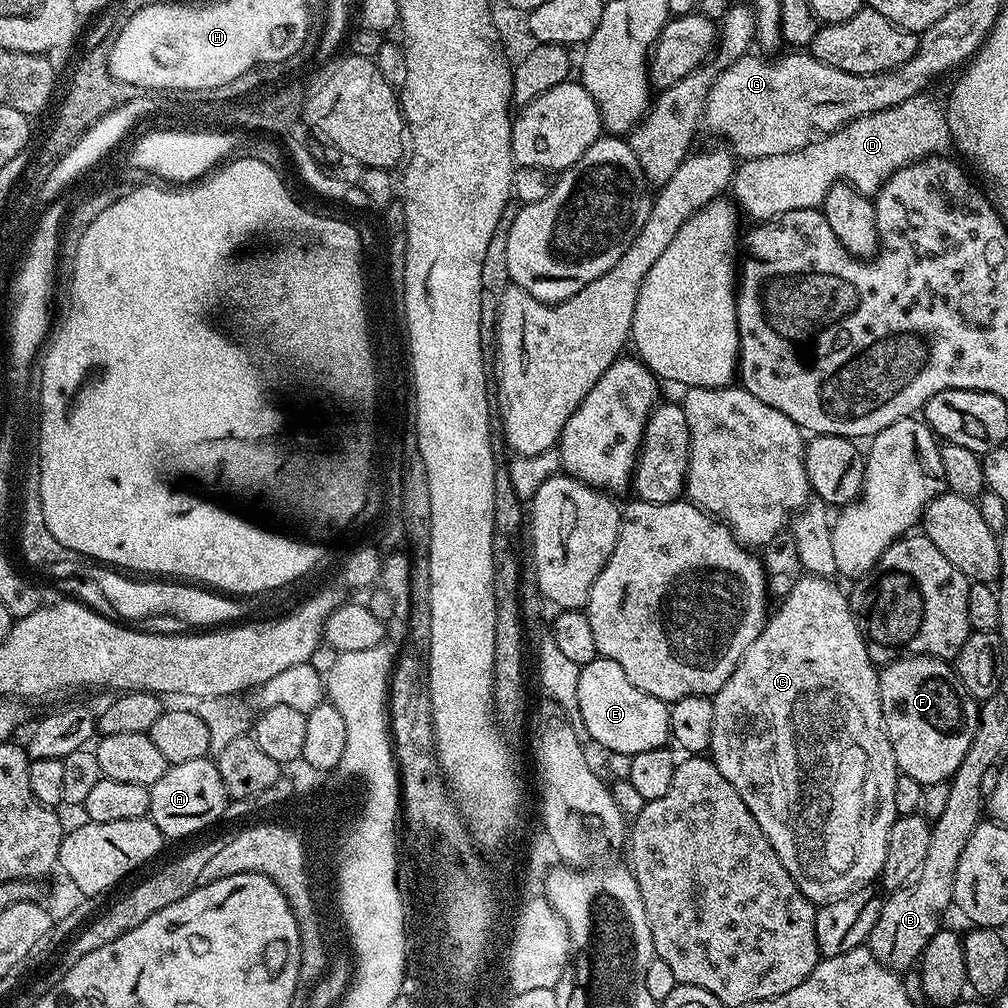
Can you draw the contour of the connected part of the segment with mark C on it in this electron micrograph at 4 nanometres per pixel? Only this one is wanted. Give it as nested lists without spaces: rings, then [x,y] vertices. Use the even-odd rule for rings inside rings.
[[[801,575],[800,581],[790,590],[788,596],[779,601],[780,609],[769,615],[763,630],[754,638],[754,642],[742,654],[734,674],[712,697],[714,706],[714,730],[712,731],[712,746],[710,758],[722,770],[726,782],[738,790],[742,802],[754,814],[762,834],[770,842],[774,854],[786,866],[790,878],[798,886],[803,896],[819,906],[837,900],[839,896],[847,896],[861,886],[868,886],[879,877],[882,866],[886,862],[886,846],[890,838],[890,826],[896,821],[896,807],[894,806],[894,782],[898,775],[894,750],[884,732],[884,719],[880,705],[880,677],[877,665],[873,664],[864,645],[860,627],[852,617],[848,605],[848,597],[832,585],[831,579],[823,576]]]

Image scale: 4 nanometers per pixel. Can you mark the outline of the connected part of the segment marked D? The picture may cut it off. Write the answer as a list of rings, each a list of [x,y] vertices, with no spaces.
[[[921,94],[910,98],[906,102],[902,102],[898,106],[893,108],[887,108],[881,112],[874,112],[869,116],[862,116],[857,120],[851,120],[844,127],[837,129],[836,132],[831,132],[829,136],[821,136],[812,141],[812,143],[807,144],[805,148],[800,148],[796,152],[791,152],[790,154],[770,154],[770,158],[754,158],[753,160],[740,160],[737,163],[736,170],[732,174],[732,183],[730,185],[730,196],[734,201],[737,209],[741,213],[744,212],[748,216],[753,216],[753,221],[763,222],[765,220],[772,220],[775,216],[781,216],[786,214],[790,210],[802,210],[803,208],[815,208],[819,209],[824,202],[824,196],[830,190],[830,186],[837,182],[843,182],[845,184],[851,184],[852,187],[857,188],[859,192],[865,194],[875,194],[882,185],[884,185],[885,180],[887,180],[891,172],[896,172],[899,168],[905,168],[907,164],[912,164],[916,160],[923,160],[925,156],[931,156],[933,154],[940,154],[945,151],[944,147],[949,147],[950,137],[948,134],[948,113],[936,100],[931,100],[928,94]]]

